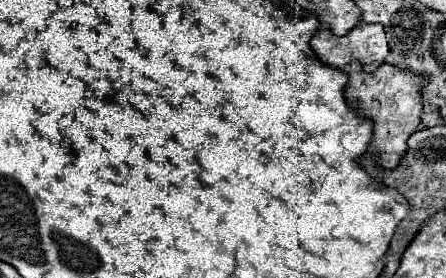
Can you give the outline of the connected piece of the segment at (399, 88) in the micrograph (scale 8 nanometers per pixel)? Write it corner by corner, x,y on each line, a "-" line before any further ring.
351,61
345,65
349,73
347,99
351,105
359,109
363,117
369,117
375,125
375,137
371,143
371,151
379,151
379,165
387,169
395,169
403,155
407,153
407,139
417,131
421,123
423,111
423,85
425,75
413,73
409,69
397,69
397,65
383,63
375,73
365,73
359,61

